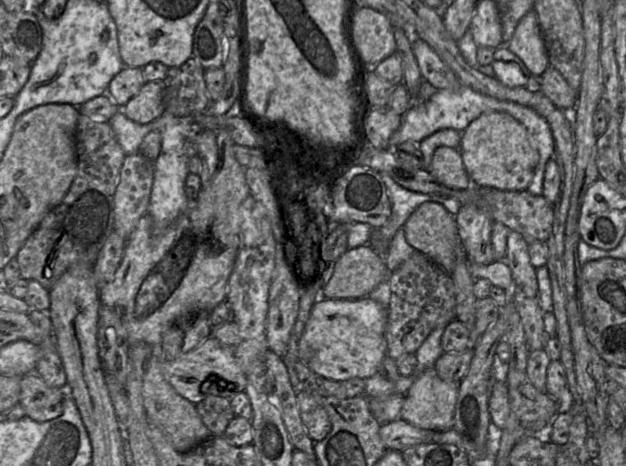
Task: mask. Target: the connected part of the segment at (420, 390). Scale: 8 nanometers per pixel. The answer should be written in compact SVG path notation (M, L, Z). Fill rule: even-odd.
M433 367L415 373L413 382L406 393L400 418L425 430L433 432L448 430L453 426L454 406L457 396L458 382L442 380Z

